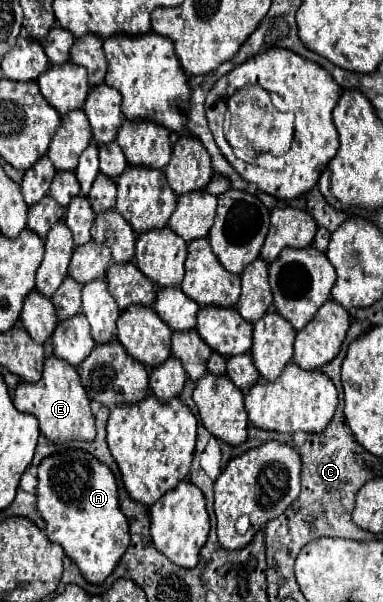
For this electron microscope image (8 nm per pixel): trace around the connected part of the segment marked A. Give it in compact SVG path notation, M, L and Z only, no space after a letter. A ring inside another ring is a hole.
M67 449L45 457L37 467L37 479L37 511L45 521L47 537L63 547L89 583L103 583L129 547L129 523L119 505L113 471L91 453Z

